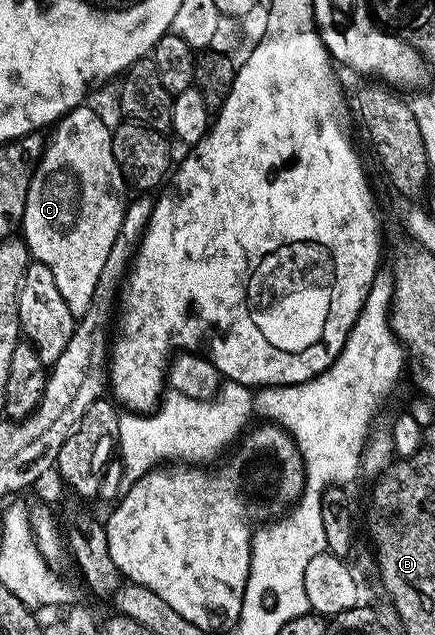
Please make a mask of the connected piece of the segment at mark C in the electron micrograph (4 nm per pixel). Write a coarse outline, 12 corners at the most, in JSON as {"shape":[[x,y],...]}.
{"shape":[[89,104],[52,127],[19,230],[74,316],[127,183]]}

